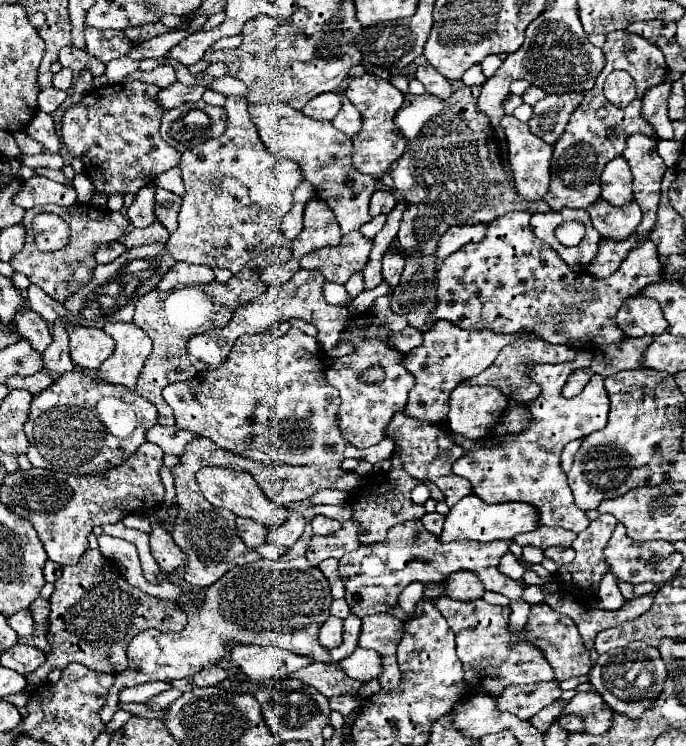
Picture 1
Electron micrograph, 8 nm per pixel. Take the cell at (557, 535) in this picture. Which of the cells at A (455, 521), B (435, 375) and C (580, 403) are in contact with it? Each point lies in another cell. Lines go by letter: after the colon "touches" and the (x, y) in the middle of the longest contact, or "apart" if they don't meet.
A: touches (526, 531)
B: apart
C: touches (559, 527)

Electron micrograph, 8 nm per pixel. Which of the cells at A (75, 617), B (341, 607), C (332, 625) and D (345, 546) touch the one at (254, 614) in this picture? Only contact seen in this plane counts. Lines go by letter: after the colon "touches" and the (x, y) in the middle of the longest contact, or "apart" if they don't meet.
A: touches (144, 591)
B: touches (329, 606)
C: touches (318, 634)
D: touches (308, 562)

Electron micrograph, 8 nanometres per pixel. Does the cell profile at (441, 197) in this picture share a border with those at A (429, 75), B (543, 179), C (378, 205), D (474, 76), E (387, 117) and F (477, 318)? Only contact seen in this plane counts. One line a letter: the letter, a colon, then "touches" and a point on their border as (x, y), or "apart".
A: touches (440, 97)
B: touches (522, 197)
C: touches (393, 194)
D: touches (473, 85)
E: touches (402, 134)
F: touches (510, 211)

